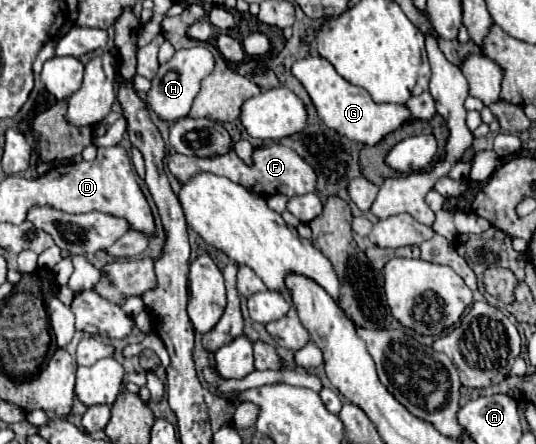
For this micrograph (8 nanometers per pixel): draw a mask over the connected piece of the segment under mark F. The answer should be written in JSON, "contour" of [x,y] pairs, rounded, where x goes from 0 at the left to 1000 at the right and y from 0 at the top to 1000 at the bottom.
{"contour":[[[496,327],[496,331],[478,336],[470,376],[455,372],[437,340],[429,340],[414,354],[403,354],[403,358],[388,358],[388,354],[384,358],[366,358],[366,354],[347,354],[347,349],[336,349],[336,345],[321,345],[313,354],[313,376],[328,394],[332,408],[351,408],[358,394],[366,394],[373,385],[392,385],[399,394],[418,394],[429,408],[448,412],[459,426],[466,426],[466,430],[474,430],[489,444],[504,444],[504,439],[515,439],[515,435],[530,435],[537,444],[549,444],[549,439],[578,435],[590,421],[586,381],[563,354],[556,354],[545,336],[537,336],[530,327]]]}

